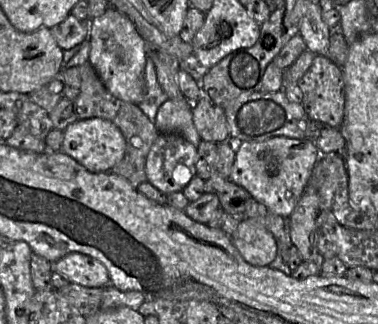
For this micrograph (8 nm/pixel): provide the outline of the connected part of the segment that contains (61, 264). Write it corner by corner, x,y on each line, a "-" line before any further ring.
70,253
50,263
52,272
62,275
69,283
90,288
104,288
110,284
110,274
107,268
89,255

